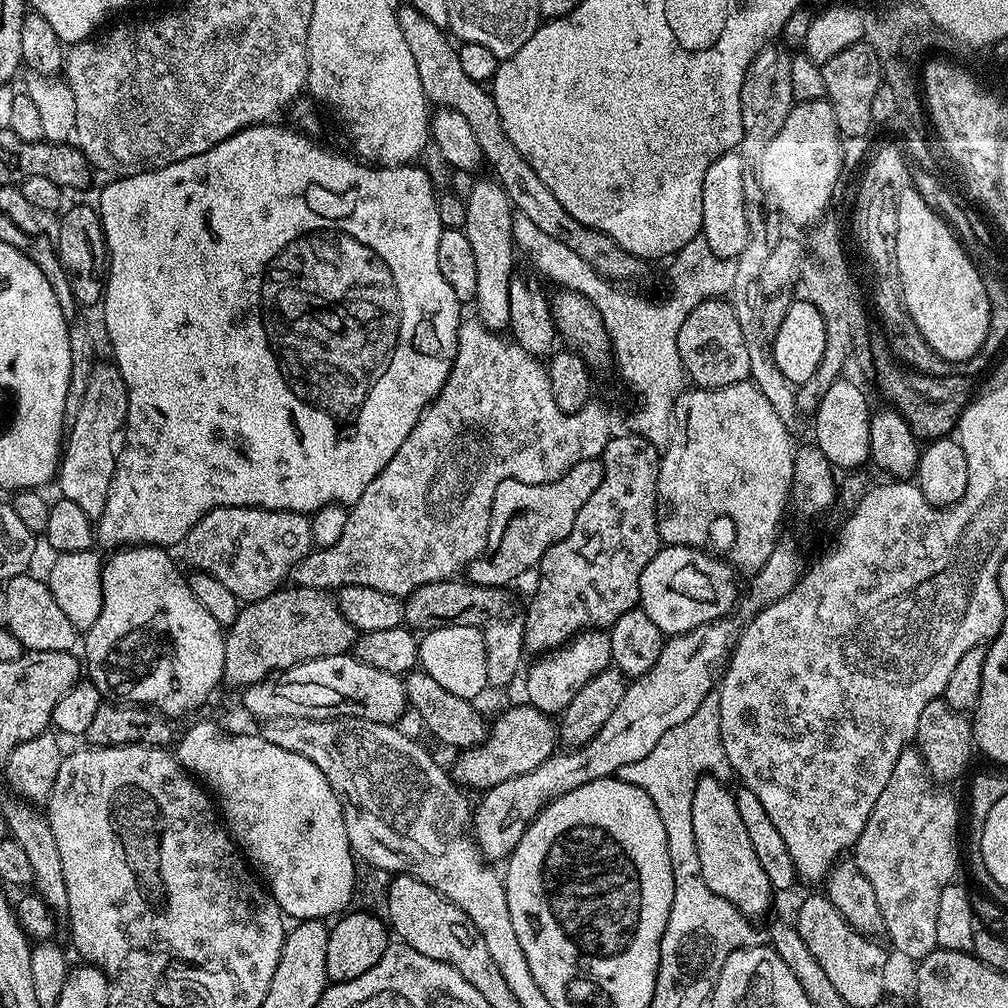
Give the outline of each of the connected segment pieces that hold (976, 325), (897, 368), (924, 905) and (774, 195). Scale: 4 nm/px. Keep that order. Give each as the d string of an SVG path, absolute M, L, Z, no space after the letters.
M914 186L906 187L898 198L898 246L896 247L896 265L900 275L900 285L904 295L904 305L914 318L914 326L922 330L922 338L942 354L954 366L960 366L978 355L988 336L991 326L990 302L983 288L981 269L977 261L969 256L961 243L960 237L918 194Z
M876 334L869 340L874 370L874 386L884 395L883 403L892 411L902 414L906 426L916 436L917 441L931 442L951 437L957 431L960 416L973 399L972 384L967 375L927 376L901 366L888 340L882 334Z
M912 746L904 748L902 754L898 754L898 762L894 762L886 790L878 794L878 802L874 802L874 810L870 810L870 818L854 849L855 862L862 874L866 874L870 886L874 886L882 918L890 922L890 932L904 940L916 932L917 961L924 960L938 947L938 901L942 890L957 879L956 839L960 836L960 808L944 788L947 787L932 779L920 751Z
M827 99L793 103L786 122L782 122L782 130L778 130L770 146L760 153L758 169L765 197L776 203L777 210L786 219L811 226L827 213L824 211L840 180L840 167L846 164L845 153L842 150L840 153L840 143L842 137Z

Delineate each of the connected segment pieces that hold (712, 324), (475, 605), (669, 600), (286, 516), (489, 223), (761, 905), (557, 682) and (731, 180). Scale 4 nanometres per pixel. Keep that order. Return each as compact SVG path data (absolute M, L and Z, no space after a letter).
M713 298L704 300L698 306L694 306L694 310L690 310L690 314L686 318L686 322L682 322L682 330L678 330L678 354L682 358L682 366L684 367L687 379L698 388L721 388L722 386L730 386L731 384L742 384L749 379L748 371L750 370L750 354L748 353L748 343L746 338L742 338L742 326L738 326L738 314L734 314L731 304L724 298Z
M453 578L442 582L430 582L426 586L418 586L404 600L404 624L413 630L427 630L442 626L470 626L483 629L493 620L501 619L511 606L508 597L509 589L487 588L474 584L467 578Z
M677 544L664 546L654 558L650 558L650 562L646 562L646 570L642 570L639 607L665 637L723 620L737 603L738 576L731 563L724 561L723 564L706 553L699 548L683 548Z
M242 506L210 510L182 545L195 571L218 578L241 602L261 600L275 592L313 548L310 519L305 513Z
M495 178L472 180L472 188L466 193L466 226L463 228L466 238L470 238L470 247L474 250L474 263L478 270L478 294L474 301L475 319L493 330L504 330L510 322L510 282L514 275L512 263L518 257L518 248L512 239L512 218L514 209L506 190Z
M715 775L701 776L694 790L692 817L698 862L706 886L710 886L720 898L726 898L726 902L735 906L743 916L757 918L762 915L772 904L774 889L770 878L766 878L766 870L762 870L762 862L758 862L758 854L754 854L746 826L742 826L733 789L728 789Z
M598 628L579 632L567 644L553 649L552 652L537 660L540 660L537 664L527 665L526 675L523 677L524 688L528 691L527 703L549 714L563 713L564 708L570 706L574 694L578 694L578 690L582 690L582 686L586 686L586 682L590 682L594 674L606 670L612 664L608 632Z
M733 150L722 154L714 162L710 162L710 170L706 170L706 179L702 182L702 226L700 231L704 241L718 254L718 258L735 260L742 254L742 246L748 241L749 205L744 198L742 174L744 163L739 151Z

